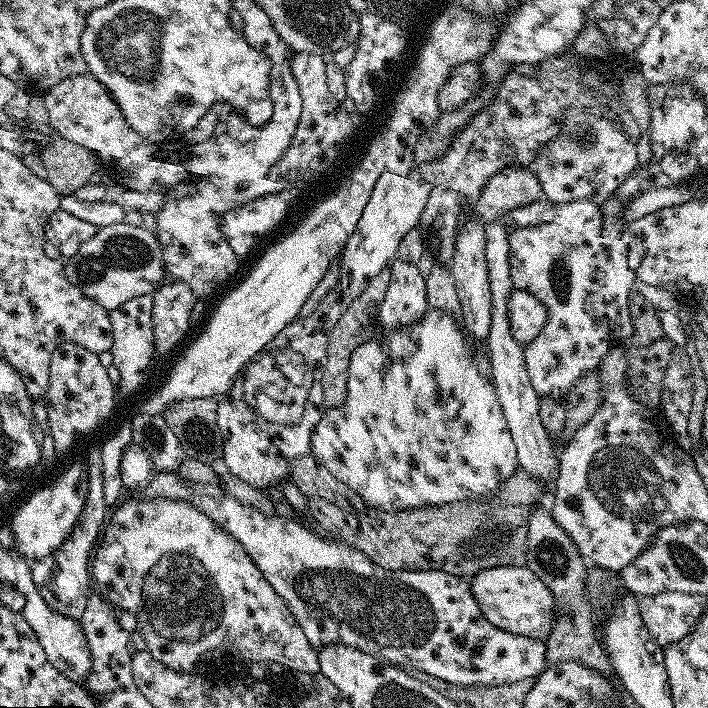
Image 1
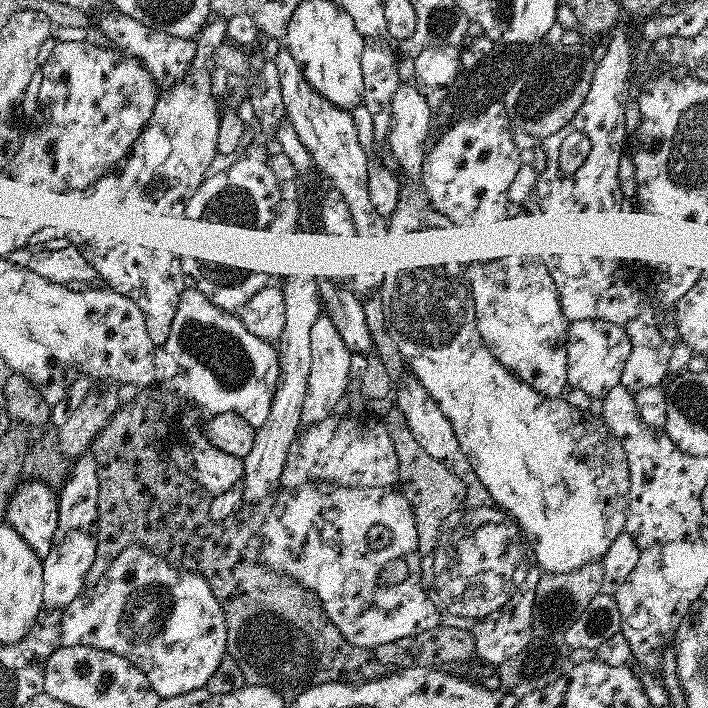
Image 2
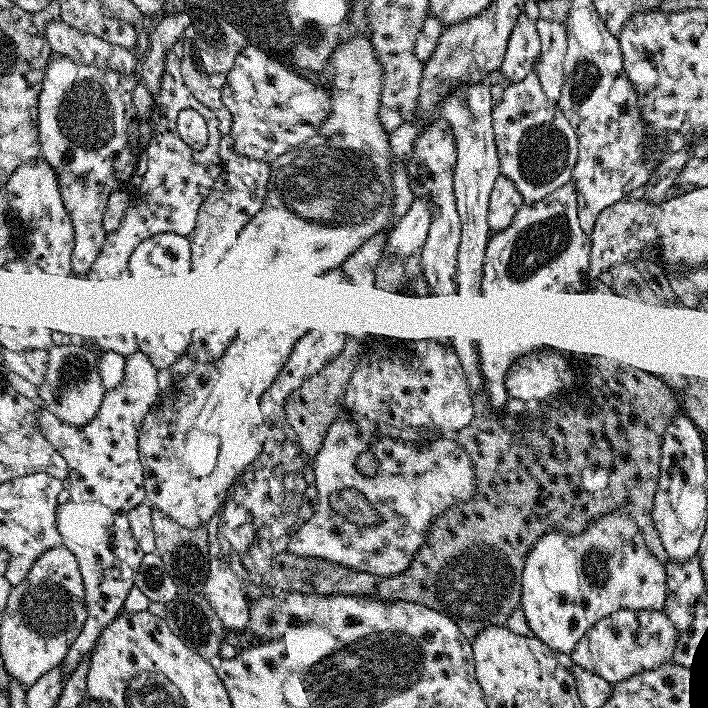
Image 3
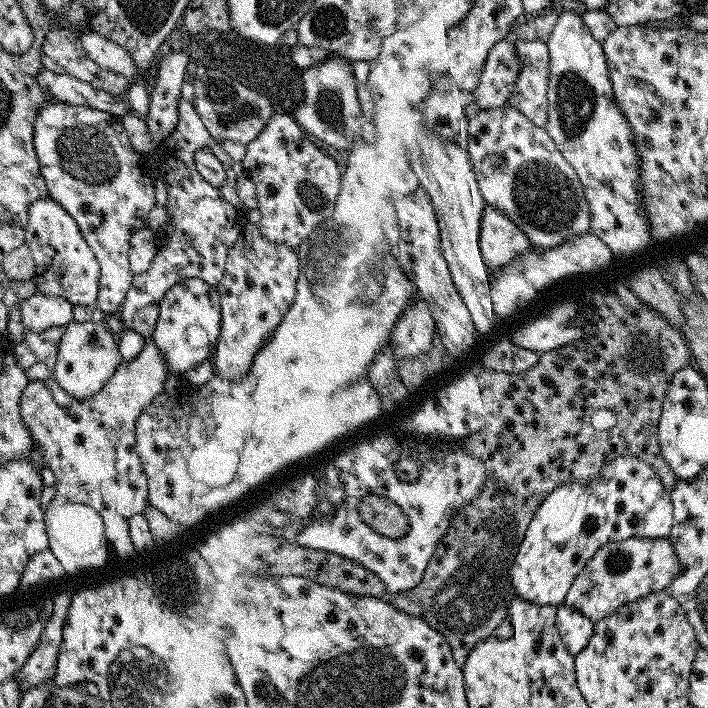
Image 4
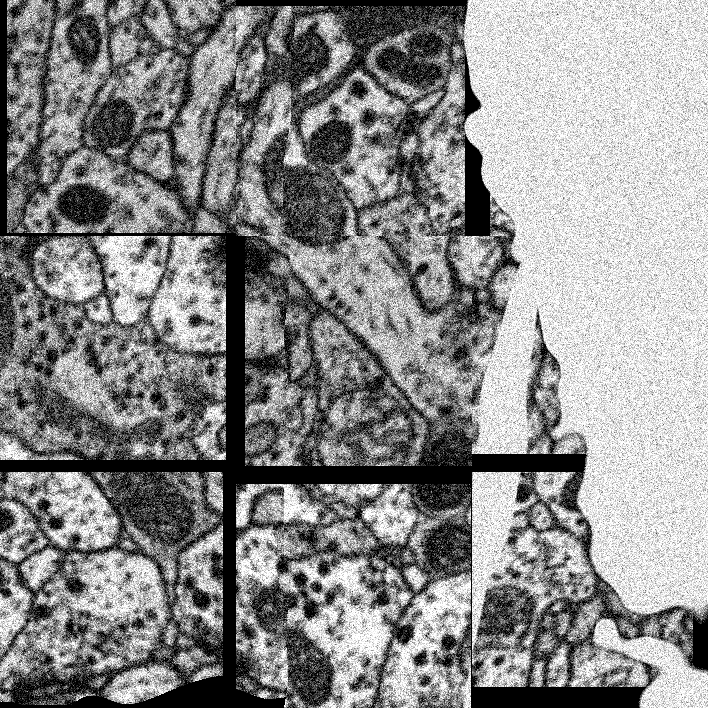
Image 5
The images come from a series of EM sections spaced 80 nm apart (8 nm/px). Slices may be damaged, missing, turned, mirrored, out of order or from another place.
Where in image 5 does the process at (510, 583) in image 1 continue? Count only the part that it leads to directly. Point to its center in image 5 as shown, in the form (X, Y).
(102, 611)

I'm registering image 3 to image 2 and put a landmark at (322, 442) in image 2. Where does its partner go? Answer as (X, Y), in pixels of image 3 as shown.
(429, 381)

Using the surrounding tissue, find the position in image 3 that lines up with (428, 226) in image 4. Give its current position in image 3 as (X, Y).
(442, 154)

